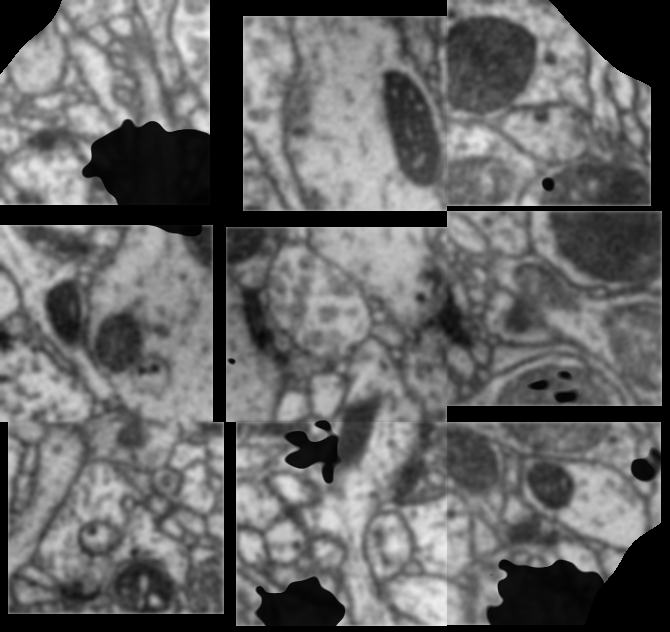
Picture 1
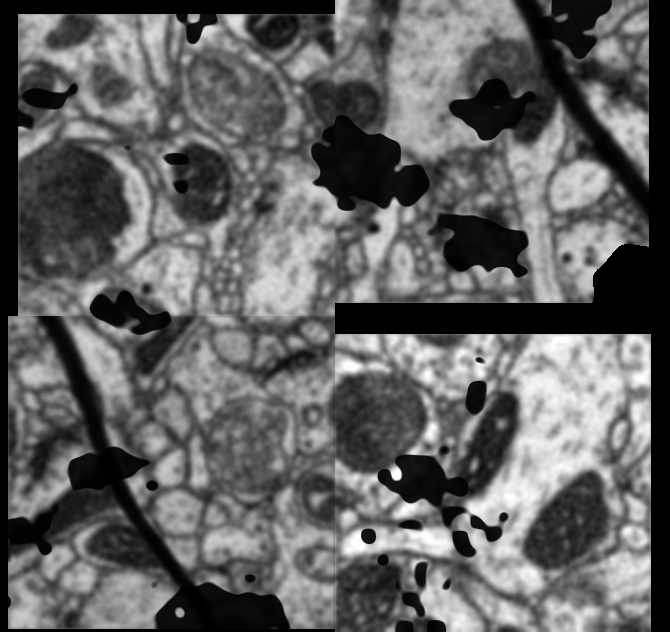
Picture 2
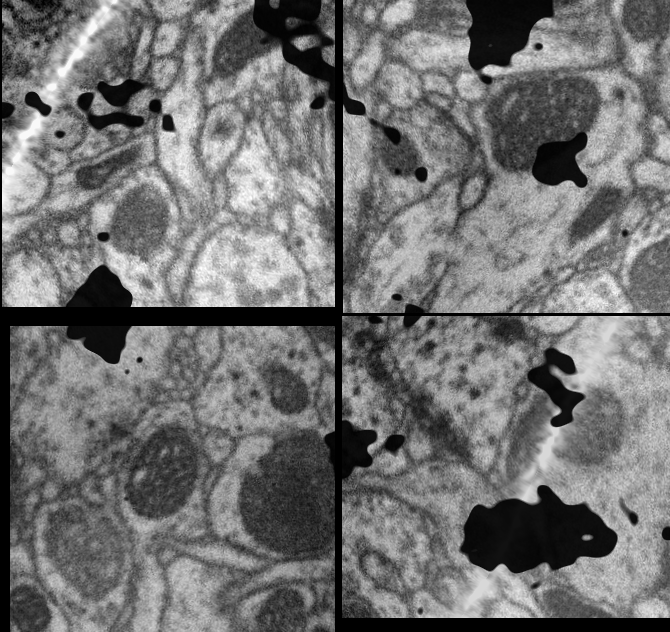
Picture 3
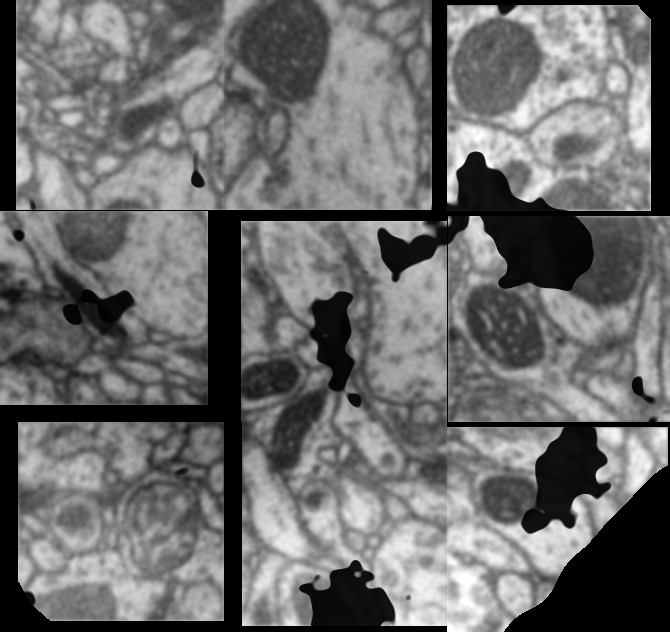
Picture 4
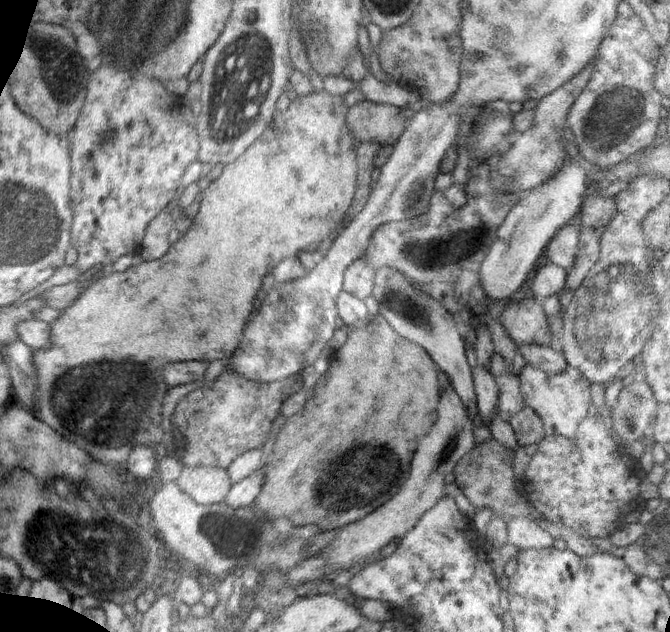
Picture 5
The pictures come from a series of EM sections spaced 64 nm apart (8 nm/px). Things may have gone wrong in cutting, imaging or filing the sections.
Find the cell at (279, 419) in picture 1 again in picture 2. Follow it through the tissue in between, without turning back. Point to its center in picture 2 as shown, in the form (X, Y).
(78, 579)

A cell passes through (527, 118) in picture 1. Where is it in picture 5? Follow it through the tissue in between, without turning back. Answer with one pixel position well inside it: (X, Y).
(45, 73)

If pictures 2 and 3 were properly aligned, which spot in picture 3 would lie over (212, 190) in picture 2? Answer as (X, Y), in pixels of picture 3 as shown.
(151, 465)

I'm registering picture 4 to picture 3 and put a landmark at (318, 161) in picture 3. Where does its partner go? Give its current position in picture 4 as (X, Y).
(399, 444)

